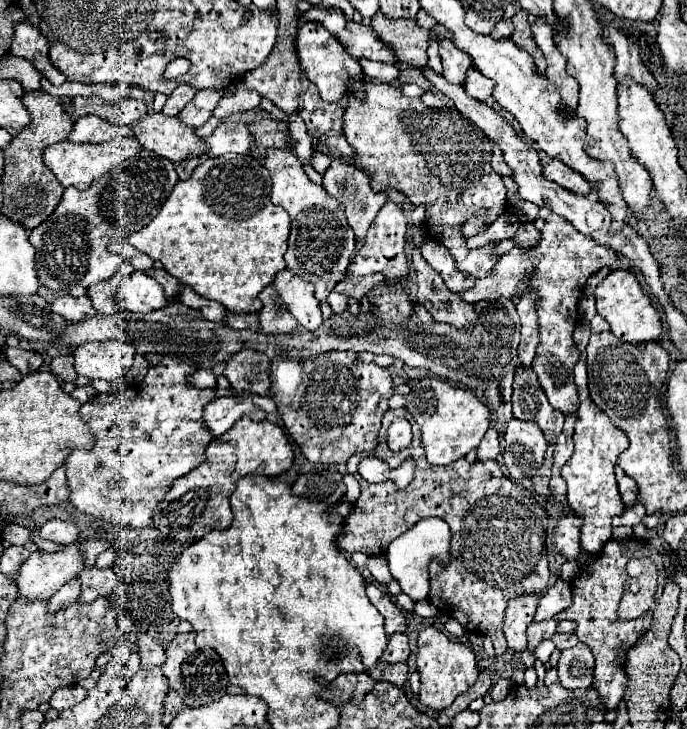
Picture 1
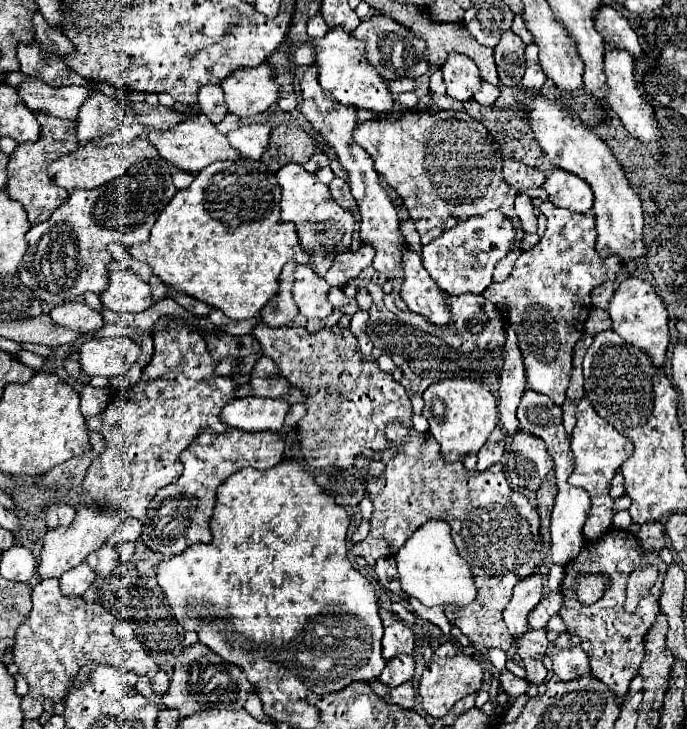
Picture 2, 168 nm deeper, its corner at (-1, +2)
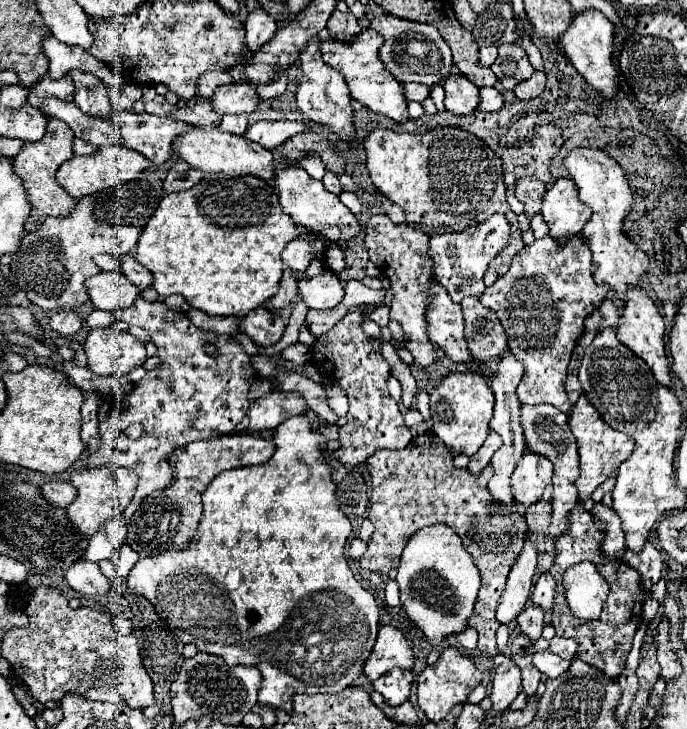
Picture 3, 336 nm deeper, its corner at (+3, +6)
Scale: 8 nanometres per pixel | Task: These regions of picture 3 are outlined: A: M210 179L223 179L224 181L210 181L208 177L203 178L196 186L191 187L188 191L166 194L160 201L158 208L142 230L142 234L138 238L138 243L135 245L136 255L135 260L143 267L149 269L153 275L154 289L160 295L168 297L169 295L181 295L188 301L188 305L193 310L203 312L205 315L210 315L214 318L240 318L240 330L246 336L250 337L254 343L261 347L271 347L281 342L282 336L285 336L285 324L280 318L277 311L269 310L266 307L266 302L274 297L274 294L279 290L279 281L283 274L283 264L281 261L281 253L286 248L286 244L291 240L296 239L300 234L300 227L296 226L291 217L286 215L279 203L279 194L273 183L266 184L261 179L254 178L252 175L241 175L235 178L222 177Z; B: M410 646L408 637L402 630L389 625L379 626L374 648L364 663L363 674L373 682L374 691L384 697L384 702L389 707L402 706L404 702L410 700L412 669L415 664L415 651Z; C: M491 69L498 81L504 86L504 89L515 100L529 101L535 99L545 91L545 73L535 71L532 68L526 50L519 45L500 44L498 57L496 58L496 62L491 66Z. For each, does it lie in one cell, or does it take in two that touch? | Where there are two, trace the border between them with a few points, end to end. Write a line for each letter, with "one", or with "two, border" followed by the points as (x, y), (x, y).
A: two, border (265, 305), (253, 308), (244, 317), (240, 318)
B: two, border (411, 670), (393, 669), (385, 672), (373, 682)
C: two, border (535, 72), (528, 79), (520, 82), (512, 90), (511, 94)

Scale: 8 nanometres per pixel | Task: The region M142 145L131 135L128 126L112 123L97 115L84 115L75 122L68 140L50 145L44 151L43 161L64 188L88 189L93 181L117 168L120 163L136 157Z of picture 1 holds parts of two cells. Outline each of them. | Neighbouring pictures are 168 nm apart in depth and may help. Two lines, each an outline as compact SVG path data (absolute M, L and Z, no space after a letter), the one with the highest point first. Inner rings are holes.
M84 115L75 122L68 140L74 143L106 143L113 139L130 136L128 126L112 123L97 115Z
M132 135L99 144L74 143L66 140L47 147L44 151L43 161L64 188L72 186L84 190L88 189L93 181L99 180L117 168L120 163L136 157L140 150L142 150L142 145Z

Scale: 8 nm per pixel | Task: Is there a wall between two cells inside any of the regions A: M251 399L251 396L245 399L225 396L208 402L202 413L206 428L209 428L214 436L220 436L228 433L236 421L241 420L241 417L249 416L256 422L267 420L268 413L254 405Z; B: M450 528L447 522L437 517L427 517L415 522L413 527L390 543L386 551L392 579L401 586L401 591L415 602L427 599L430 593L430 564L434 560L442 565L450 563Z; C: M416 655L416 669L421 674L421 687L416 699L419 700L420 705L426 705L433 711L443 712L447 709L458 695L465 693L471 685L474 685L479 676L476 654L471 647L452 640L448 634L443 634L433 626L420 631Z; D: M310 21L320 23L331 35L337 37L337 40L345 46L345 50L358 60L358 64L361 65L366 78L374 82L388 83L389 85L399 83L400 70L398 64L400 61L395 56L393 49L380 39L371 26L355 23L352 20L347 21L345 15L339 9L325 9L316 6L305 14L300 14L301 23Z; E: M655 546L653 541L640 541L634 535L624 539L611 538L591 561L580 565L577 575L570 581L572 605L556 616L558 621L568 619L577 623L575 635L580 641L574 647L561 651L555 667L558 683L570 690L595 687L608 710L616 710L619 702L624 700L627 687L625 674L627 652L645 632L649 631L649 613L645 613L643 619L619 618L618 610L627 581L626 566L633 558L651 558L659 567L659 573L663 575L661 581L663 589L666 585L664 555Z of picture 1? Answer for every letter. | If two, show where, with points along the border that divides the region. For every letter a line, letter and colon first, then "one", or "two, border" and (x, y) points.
A: one
B: one
C: one
D: two, border (358, 60), (363, 57), (397, 65)
E: two, border (580, 642), (583, 642), (593, 655), (592, 685)

